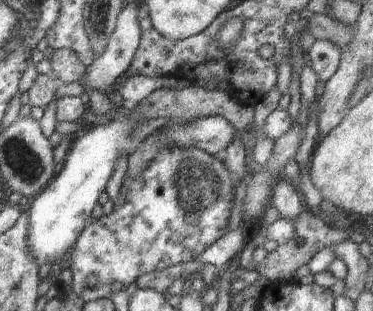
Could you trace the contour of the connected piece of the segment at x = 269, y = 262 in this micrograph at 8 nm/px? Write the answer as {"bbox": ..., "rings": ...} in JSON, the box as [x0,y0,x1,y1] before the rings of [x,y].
{"bbox":[256,202,346,281],"rings":[[[303,202],[303,211],[300,216],[293,222],[295,237],[289,240],[286,244],[278,245],[276,250],[268,253],[266,257],[259,263],[256,269],[259,273],[266,277],[269,281],[292,281],[292,276],[303,264],[308,264],[309,260],[323,248],[329,247],[331,244],[344,241],[346,238],[346,231],[334,230],[327,226],[323,221],[315,215],[314,211],[311,211],[306,202]]]}

